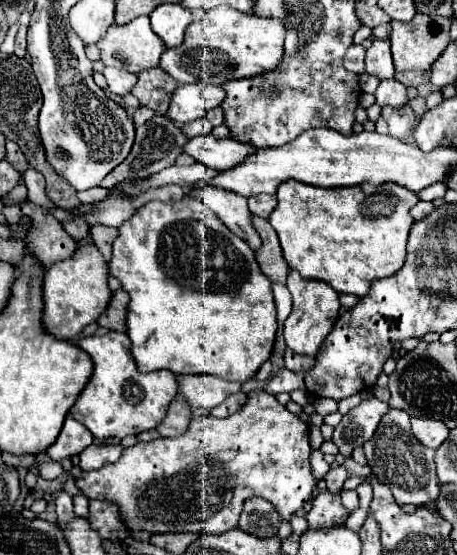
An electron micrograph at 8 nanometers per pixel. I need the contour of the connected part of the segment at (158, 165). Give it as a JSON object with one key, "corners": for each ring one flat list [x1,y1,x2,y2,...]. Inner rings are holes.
{"corners":[[153,116,151,120,147,120,143,126,137,128,137,136,135,136,135,144,131,148,131,154,113,170,105,176,105,180,101,182,103,188,111,188,117,182,123,182,125,178,145,178,149,174,159,172,161,168,173,166,175,158,183,152,183,146,187,144,187,136,165,116]]}

